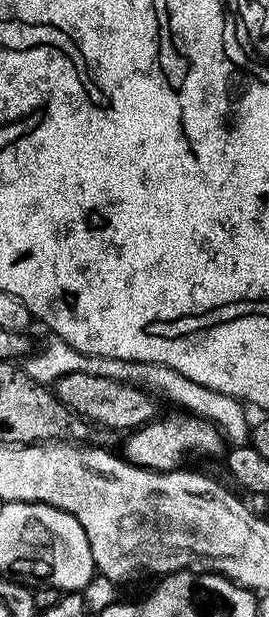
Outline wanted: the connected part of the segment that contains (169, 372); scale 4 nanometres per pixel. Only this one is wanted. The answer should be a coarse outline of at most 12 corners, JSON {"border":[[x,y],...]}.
{"border":[[55,334],[22,364],[39,384],[66,374],[114,378],[251,441],[249,409],[165,364],[87,356]]}

